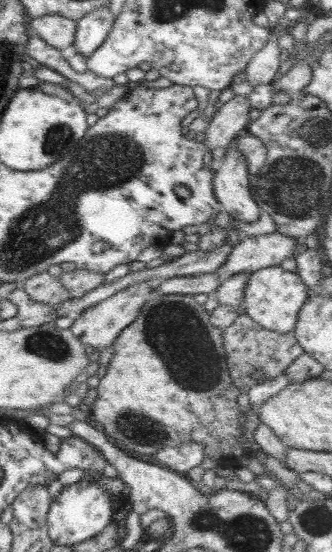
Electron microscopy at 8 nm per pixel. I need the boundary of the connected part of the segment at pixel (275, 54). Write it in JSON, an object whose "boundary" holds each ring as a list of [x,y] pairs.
{"boundary":[[[270,38],[246,65],[247,81],[254,87],[257,84],[271,84],[283,64],[280,63],[281,49],[274,38]]]}

